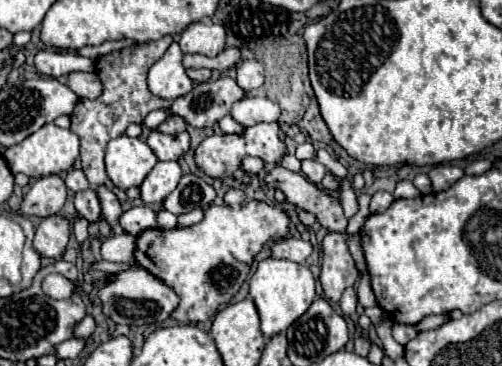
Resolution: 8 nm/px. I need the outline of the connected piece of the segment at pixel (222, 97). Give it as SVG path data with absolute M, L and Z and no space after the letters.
M220 76L218 80L208 80L196 84L186 96L172 102L172 114L182 116L194 128L208 128L216 124L222 116L230 112L230 106L244 96L244 90L236 80Z

